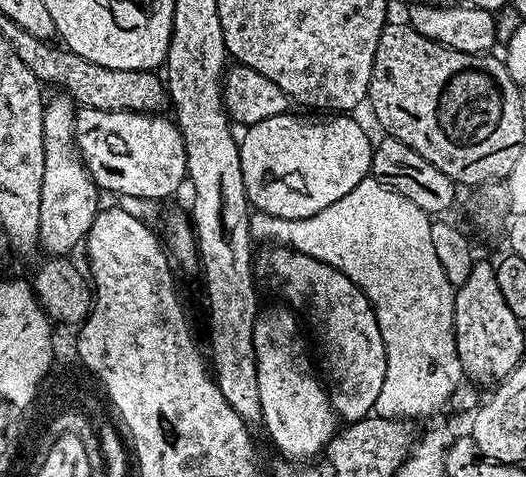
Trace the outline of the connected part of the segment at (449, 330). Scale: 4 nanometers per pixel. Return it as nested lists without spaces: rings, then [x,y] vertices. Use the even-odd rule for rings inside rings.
[[[372,175],[351,187],[343,199],[335,199],[331,207],[323,207],[323,211],[307,215],[307,219],[279,219],[256,211],[249,215],[249,234],[254,242],[269,242],[274,246],[285,246],[303,255],[319,258],[347,275],[347,279],[358,285],[373,304],[387,355],[387,375],[383,379],[379,399],[375,399],[375,413],[378,417],[429,417],[439,412],[444,405],[446,408],[457,386],[463,381],[453,334],[455,286],[447,279],[447,275],[443,275],[439,255],[435,255],[435,243],[431,243],[432,226],[430,214],[415,207],[411,199],[403,199],[403,195],[381,185]]]

